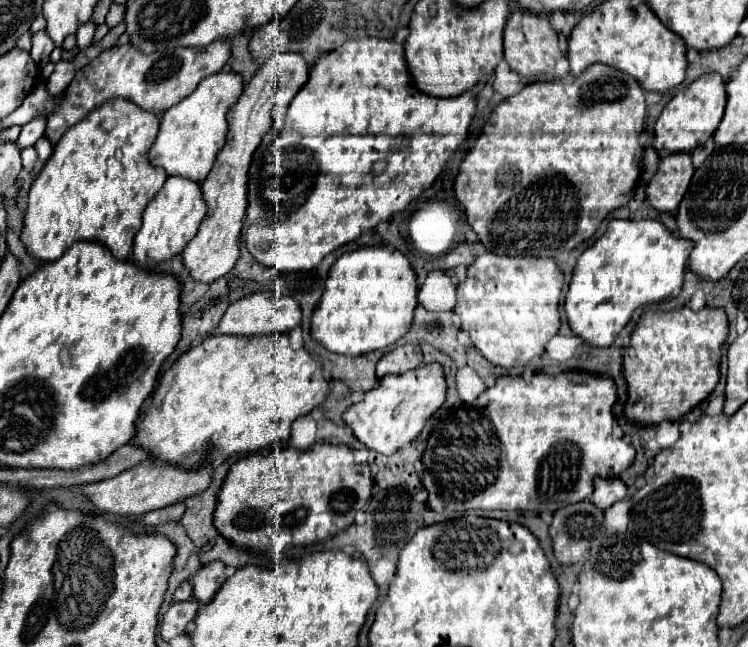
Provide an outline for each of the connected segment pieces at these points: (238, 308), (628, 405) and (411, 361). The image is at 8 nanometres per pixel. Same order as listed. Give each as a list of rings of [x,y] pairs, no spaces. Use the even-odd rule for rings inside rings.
[[[259,292],[233,302],[219,320],[219,332],[229,336],[257,336],[257,334],[287,334],[301,322],[301,308],[293,298],[277,298],[271,292]]]
[[[685,306],[671,312],[645,312],[631,334],[637,364],[625,370],[625,418],[631,424],[653,426],[663,420],[679,420],[701,404],[719,384],[721,346],[727,332],[727,314],[721,308],[693,312]]]
[[[407,344],[407,346],[397,346],[395,350],[387,352],[379,362],[377,362],[377,378],[383,378],[387,374],[403,374],[411,368],[417,368],[423,360],[419,344]]]

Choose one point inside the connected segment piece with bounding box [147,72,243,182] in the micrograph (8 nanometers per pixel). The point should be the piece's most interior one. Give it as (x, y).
(192, 132)

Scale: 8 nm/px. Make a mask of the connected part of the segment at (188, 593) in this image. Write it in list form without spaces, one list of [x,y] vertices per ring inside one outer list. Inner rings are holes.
[[[185,580],[185,582],[181,582],[181,584],[175,588],[173,600],[183,602],[183,600],[191,600],[191,598],[193,598],[193,588],[191,588],[191,582]]]

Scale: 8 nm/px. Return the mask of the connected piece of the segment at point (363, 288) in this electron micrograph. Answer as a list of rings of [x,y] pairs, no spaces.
[[[393,246],[347,252],[335,260],[325,292],[311,316],[311,338],[329,352],[363,356],[395,344],[411,326],[417,306],[417,276],[407,258]]]

